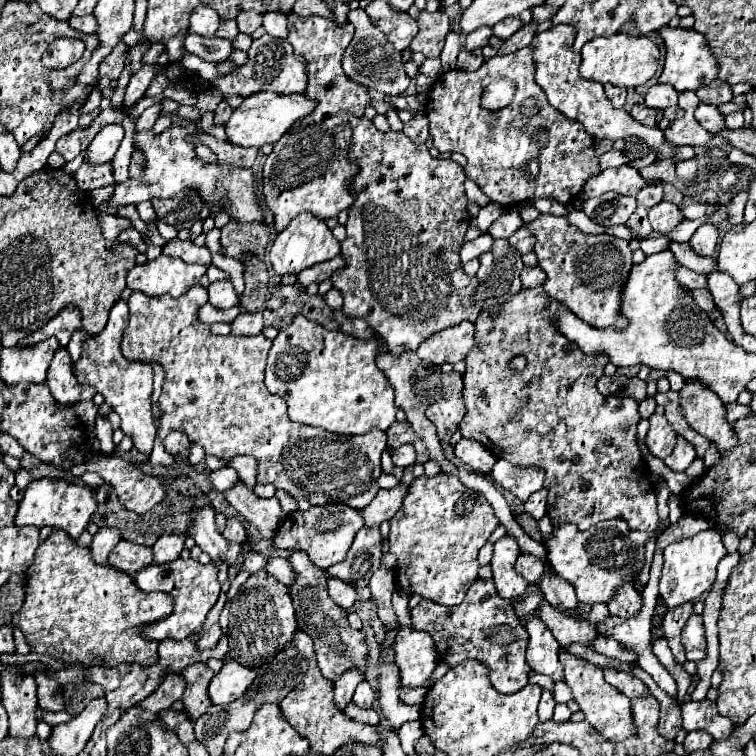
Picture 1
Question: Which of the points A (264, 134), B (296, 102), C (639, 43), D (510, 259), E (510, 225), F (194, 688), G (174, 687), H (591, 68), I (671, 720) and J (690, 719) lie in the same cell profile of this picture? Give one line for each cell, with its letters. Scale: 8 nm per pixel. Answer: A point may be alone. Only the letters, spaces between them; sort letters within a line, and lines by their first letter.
A B
C H
D
E
F
G
I
J

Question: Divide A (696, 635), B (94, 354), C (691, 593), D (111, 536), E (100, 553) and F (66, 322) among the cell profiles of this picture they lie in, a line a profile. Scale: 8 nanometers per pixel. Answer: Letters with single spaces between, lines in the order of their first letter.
A
B
C
D E
F

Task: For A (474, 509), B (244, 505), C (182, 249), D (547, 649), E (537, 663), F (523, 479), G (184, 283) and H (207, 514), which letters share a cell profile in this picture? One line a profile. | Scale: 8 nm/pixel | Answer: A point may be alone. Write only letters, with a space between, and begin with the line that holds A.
A
B
C
D E
F
G
H

